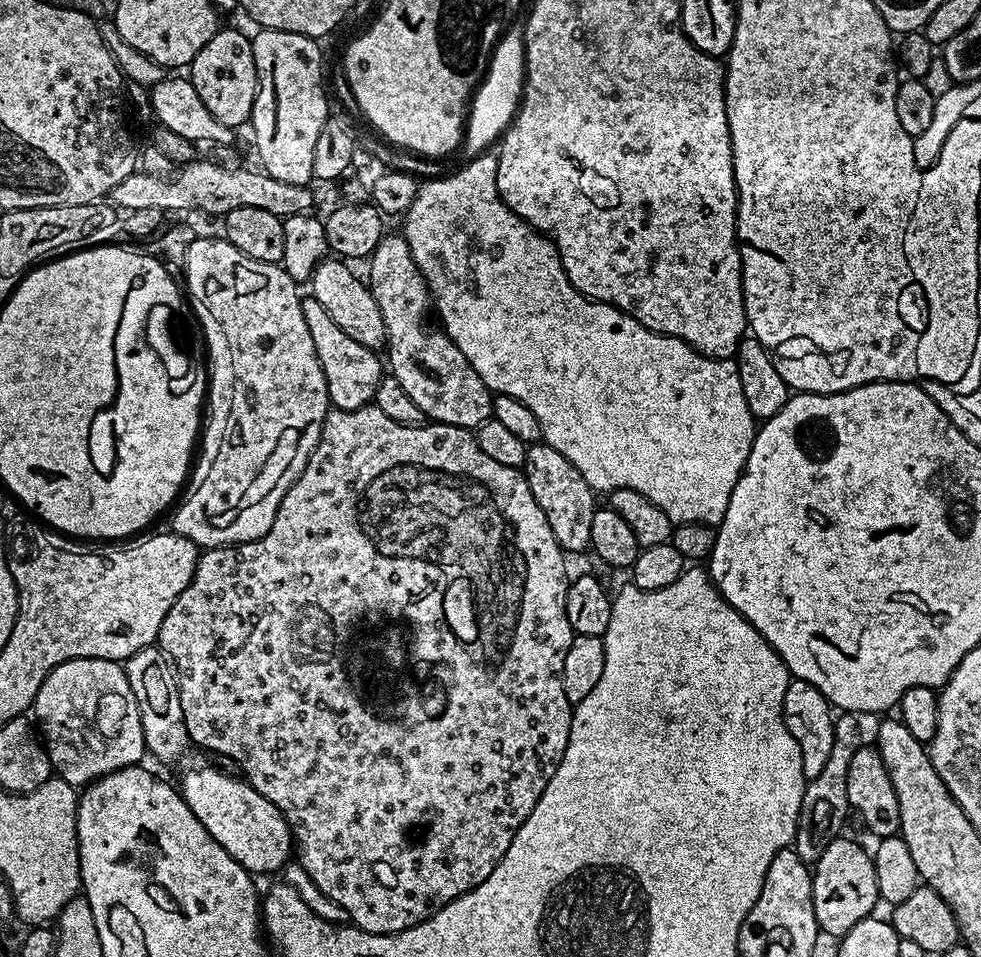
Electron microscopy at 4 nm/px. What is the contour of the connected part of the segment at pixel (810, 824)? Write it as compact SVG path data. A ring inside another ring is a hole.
M840 714L835 717L830 758L827 759L826 766L819 771L818 776L807 781L804 786L804 797L802 798L802 806L800 807L800 820L796 823L794 847L798 858L802 858L802 862L809 866L815 865L816 860L822 858L822 850L826 850L826 846L830 846L830 842L837 839L843 833L840 831L844 828L844 819L850 816L850 805L848 795L846 794L846 770L850 770L850 758L854 758L854 754L862 747L860 724L856 720L859 719L852 714Z

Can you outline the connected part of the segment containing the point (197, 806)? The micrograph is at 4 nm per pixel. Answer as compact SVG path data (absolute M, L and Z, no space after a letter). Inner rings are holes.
M192 768L178 784L178 791L184 801L194 810L194 818L206 826L208 833L217 840L246 871L279 873L289 863L294 852L292 832L286 818L258 790L254 790L248 781L231 776L220 768Z

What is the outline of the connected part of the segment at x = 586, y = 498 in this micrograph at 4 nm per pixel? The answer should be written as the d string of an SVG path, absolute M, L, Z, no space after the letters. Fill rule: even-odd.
M541 442L528 445L522 471L530 486L530 494L534 494L534 502L542 506L542 514L546 514L546 522L550 522L550 530L554 530L554 538L565 553L587 549L590 545L590 522L598 507L598 496L586 478L574 470L574 462L558 454L554 446Z

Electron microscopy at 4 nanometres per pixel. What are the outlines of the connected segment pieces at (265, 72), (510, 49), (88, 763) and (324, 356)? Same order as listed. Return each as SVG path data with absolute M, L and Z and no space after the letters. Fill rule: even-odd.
M260 28L257 33L257 36L251 37L251 42L260 89L254 98L250 129L256 139L256 152L260 155L259 167L278 178L278 182L308 184L313 179L312 167L318 136L330 119L328 96L324 93L324 56L313 37L273 28Z
M519 21L503 31L488 61L488 70L480 82L470 102L469 115L466 120L466 131L462 141L462 152L471 158L487 151L495 145L511 124L520 105L524 91L525 72L525 28Z
M78 658L54 666L36 695L35 723L42 733L55 775L77 786L87 786L114 770L134 768L145 759L144 735L138 702L124 673L123 663L98 658Z
M310 294L301 299L302 316L306 318L306 326L310 330L310 338L314 342L314 354L318 354L318 362L322 366L322 374L326 374L326 390L328 402L332 408L342 410L358 410L369 407L376 399L376 391L380 379L386 375L385 365L373 349L362 346L362 342L354 342L326 309Z

